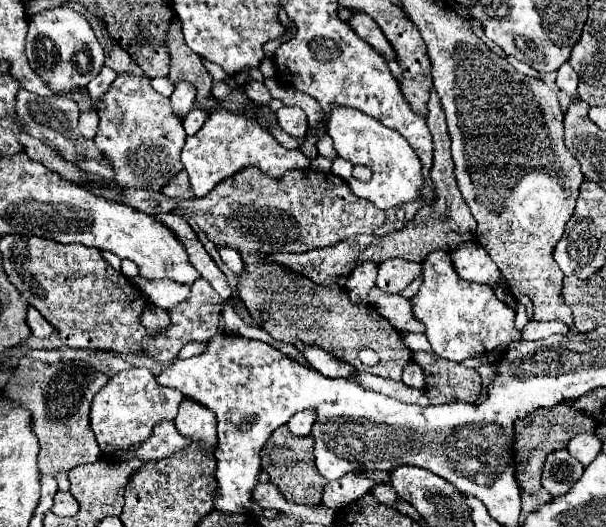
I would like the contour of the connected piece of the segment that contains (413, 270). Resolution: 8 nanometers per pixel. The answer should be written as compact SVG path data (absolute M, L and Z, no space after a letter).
M389 259L379 265L377 287L383 293L399 295L415 277L421 275L421 265L405 259Z

